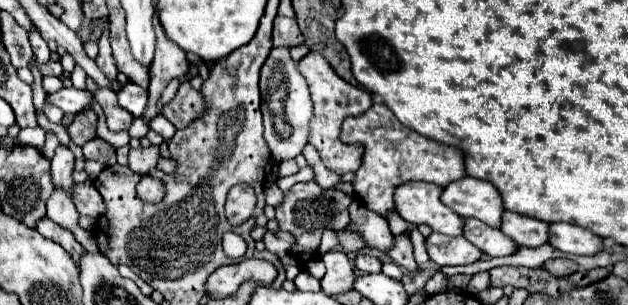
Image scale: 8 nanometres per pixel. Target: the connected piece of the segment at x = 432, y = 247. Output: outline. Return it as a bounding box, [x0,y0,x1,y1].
[425,232,483,266]

